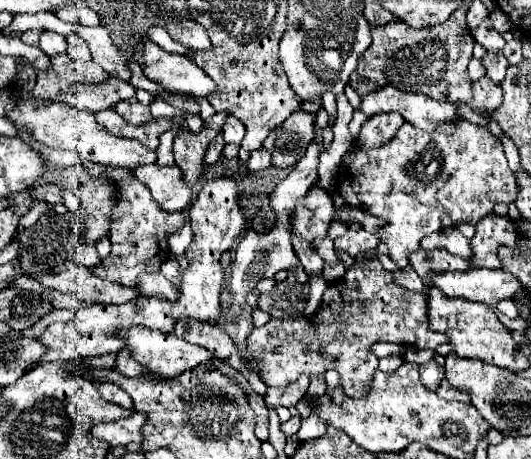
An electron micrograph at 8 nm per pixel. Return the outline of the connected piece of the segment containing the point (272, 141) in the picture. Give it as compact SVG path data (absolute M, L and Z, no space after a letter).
M296 110L288 120L284 120L284 124L270 130L264 148L272 154L272 164L276 168L296 166L296 160L304 156L308 140L312 140L312 124L314 114Z

